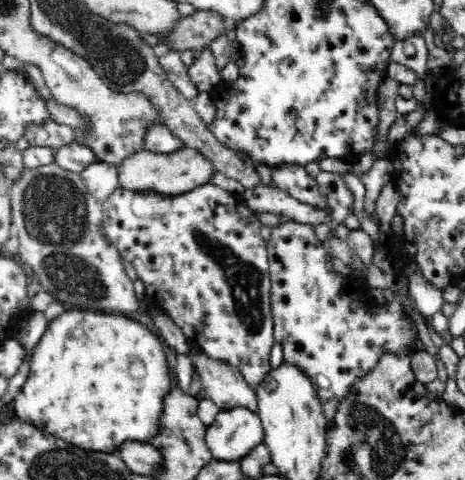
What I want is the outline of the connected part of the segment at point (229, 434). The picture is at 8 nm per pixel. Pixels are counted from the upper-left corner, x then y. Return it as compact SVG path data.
M243 407L221 410L206 429L205 441L214 459L240 460L253 447L264 443L260 417Z

